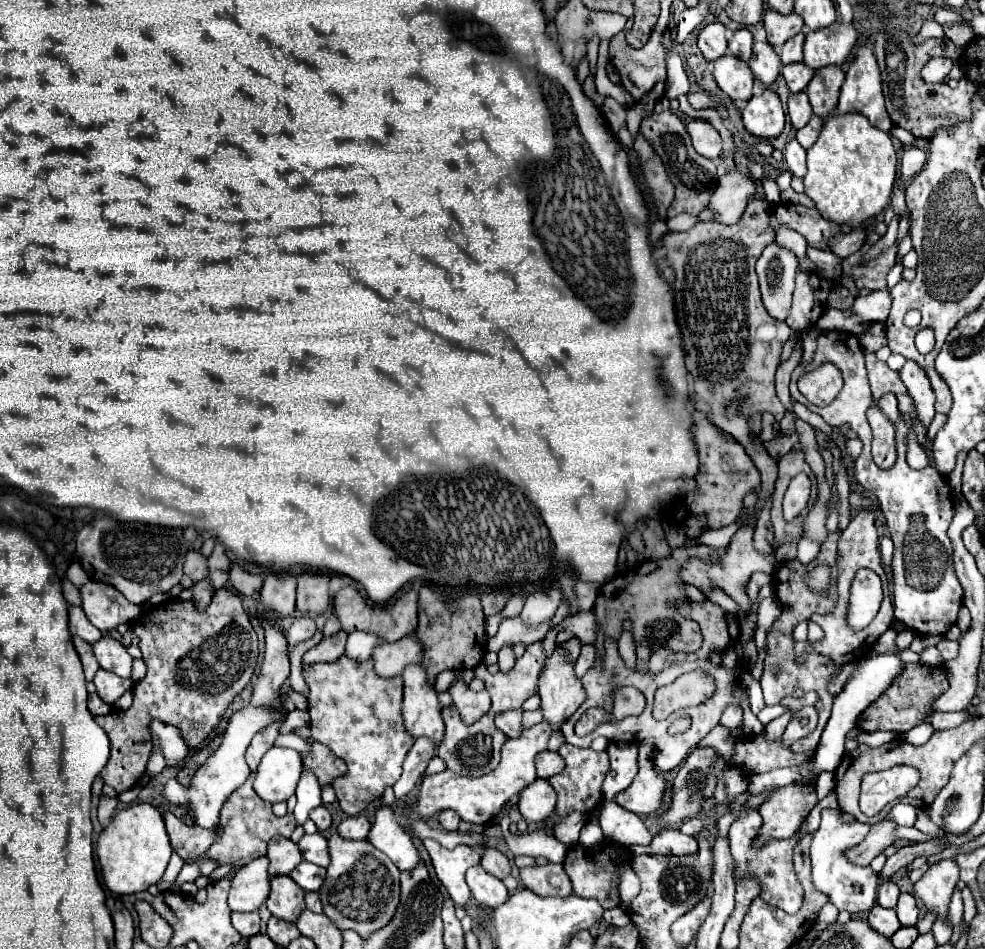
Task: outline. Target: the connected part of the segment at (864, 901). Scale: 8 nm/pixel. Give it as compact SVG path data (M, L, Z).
M822 809L822 823L820 823L820 829L814 833L812 847L810 847L811 877L814 886L824 891L840 911L850 911L852 915L866 913L876 903L878 875L870 866L862 867L862 865L850 863L846 857L846 851L862 843L868 831L870 831L870 825L864 825L858 821L844 823L840 809Z

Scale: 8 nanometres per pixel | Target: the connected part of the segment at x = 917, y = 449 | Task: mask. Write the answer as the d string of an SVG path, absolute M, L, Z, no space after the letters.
M900 413L906 427L908 427L908 439L906 439L906 459L908 459L908 465L914 467L914 469L924 469L926 465L930 465L930 459L928 459L928 453L918 445L916 441L916 433L914 433L914 427L912 427L912 419L910 415L904 415Z

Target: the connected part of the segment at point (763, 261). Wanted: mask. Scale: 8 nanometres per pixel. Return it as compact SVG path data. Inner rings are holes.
M770 243L756 263L764 307L778 321L786 321L790 313L796 271L796 255L792 255L792 251L778 247L776 243Z

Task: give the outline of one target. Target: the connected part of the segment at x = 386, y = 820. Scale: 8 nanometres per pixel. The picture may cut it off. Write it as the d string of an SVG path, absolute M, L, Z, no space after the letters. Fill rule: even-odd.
M378 807L374 813L372 827L366 839L382 853L386 853L400 871L408 871L418 865L418 851L412 843L412 837L398 821L398 815L392 807Z

